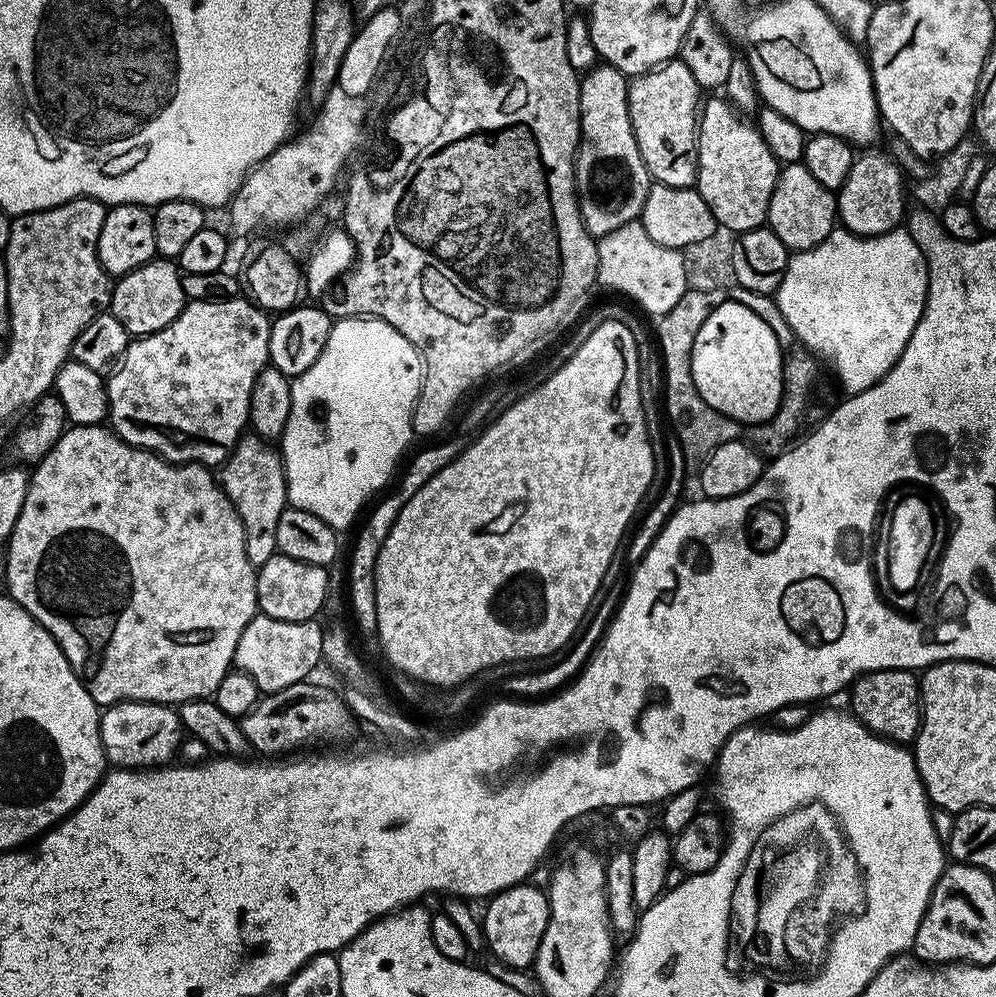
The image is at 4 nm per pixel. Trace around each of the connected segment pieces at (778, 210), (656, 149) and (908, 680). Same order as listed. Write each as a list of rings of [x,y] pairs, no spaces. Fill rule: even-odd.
[[[803,162],[785,164],[780,169],[780,177],[776,180],[774,194],[768,207],[767,227],[771,228],[784,245],[790,250],[813,248],[818,242],[830,235],[837,223],[836,197],[833,189],[822,186],[814,174],[806,170]]]
[[[679,58],[644,72],[629,83],[628,109],[634,138],[655,183],[671,188],[690,188],[695,185],[696,125],[701,104],[701,86]]]
[[[891,668],[865,672],[850,685],[852,692],[851,715],[861,720],[868,729],[892,741],[893,744],[911,745],[920,732],[920,682],[915,671]]]

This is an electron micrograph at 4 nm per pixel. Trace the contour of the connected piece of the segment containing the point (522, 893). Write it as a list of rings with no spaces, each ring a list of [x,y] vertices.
[[[532,882],[516,884],[505,892],[498,892],[487,901],[482,914],[484,943],[487,951],[506,967],[527,969],[536,959],[536,951],[546,934],[550,918],[550,897],[543,887],[535,888]]]

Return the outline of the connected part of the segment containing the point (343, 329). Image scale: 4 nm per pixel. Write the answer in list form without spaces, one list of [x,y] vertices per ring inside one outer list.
[[[379,318],[337,319],[314,366],[292,380],[290,418],[278,441],[288,480],[288,504],[322,518],[337,530],[355,525],[360,507],[391,478],[408,439],[413,439],[412,411],[420,399],[421,383],[420,351],[394,326]]]

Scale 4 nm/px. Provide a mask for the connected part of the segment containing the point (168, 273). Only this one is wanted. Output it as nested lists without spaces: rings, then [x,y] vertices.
[[[154,258],[149,264],[134,269],[115,281],[112,289],[110,312],[128,331],[129,337],[149,336],[166,326],[170,326],[184,309],[186,295],[182,273],[168,258]]]

